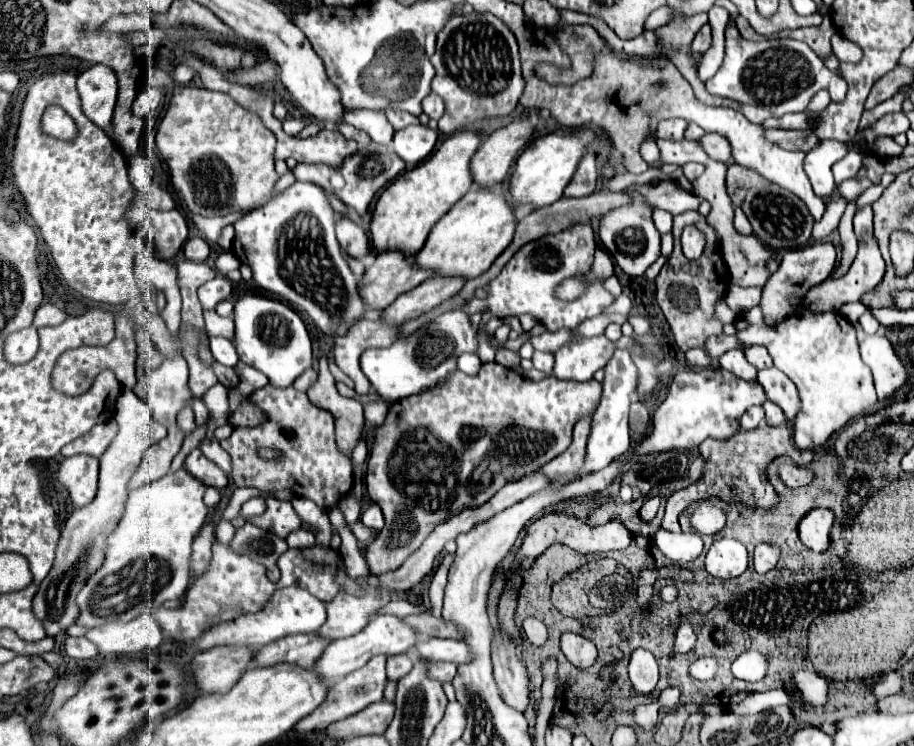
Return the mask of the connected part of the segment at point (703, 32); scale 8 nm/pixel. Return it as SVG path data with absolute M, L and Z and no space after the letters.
M706 24L706 26L702 26L700 32L694 36L692 48L694 48L694 52L704 54L704 52L710 48L710 42L712 42L712 38L710 38L710 24Z

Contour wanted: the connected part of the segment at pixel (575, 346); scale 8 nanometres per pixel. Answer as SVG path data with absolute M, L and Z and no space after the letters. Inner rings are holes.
M572 336L572 340L554 354L556 364L552 374L558 380L592 380L594 372L606 366L606 360L610 360L614 348L628 350L628 346L630 350L634 348L634 339L629 336L623 336L616 344L606 336Z

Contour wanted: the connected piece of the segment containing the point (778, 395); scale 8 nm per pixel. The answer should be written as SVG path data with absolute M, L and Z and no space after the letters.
M766 368L758 372L758 382L762 384L768 400L778 404L788 420L794 420L798 412L798 392L790 378L778 368Z

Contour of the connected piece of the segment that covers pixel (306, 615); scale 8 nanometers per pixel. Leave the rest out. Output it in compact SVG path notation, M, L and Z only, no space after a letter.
M282 588L274 592L270 598L270 604L262 612L240 616L240 620L234 620L230 624L220 624L218 628L212 628L202 640L196 640L196 646L200 650L218 646L218 644L270 644L282 636L288 634L308 634L318 632L318 628L326 622L326 604L320 602L314 594L306 592L304 588Z

